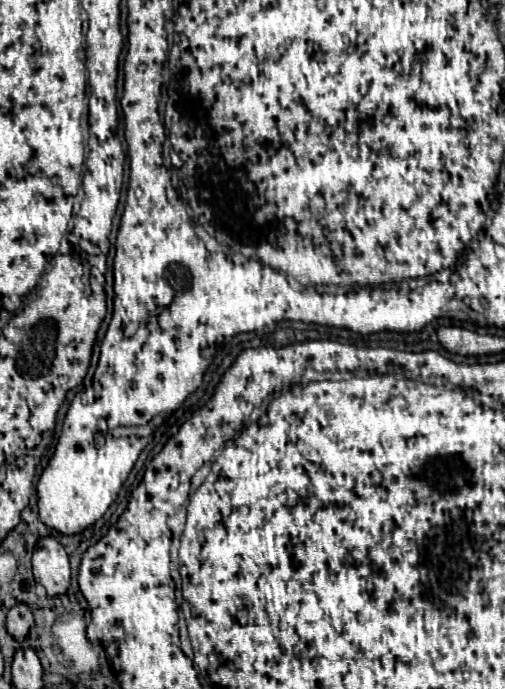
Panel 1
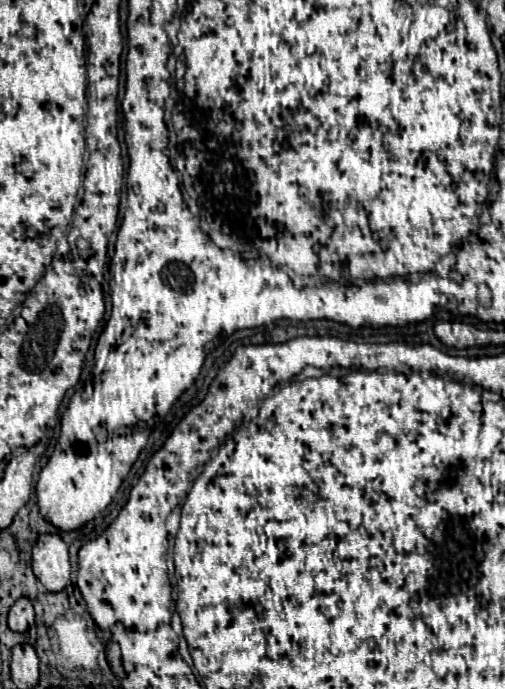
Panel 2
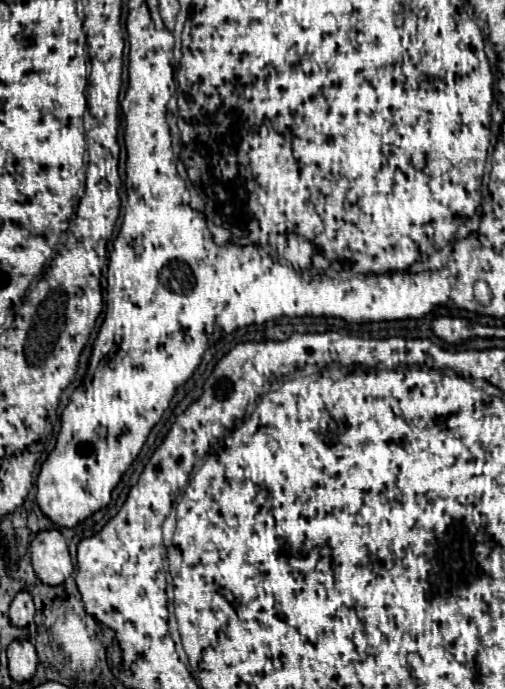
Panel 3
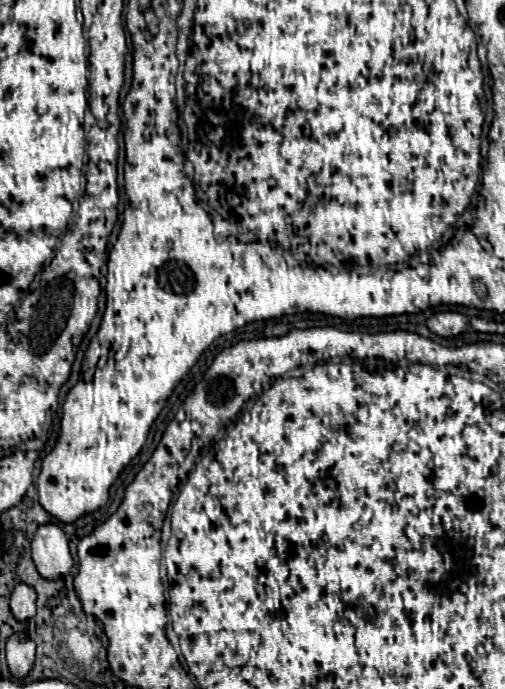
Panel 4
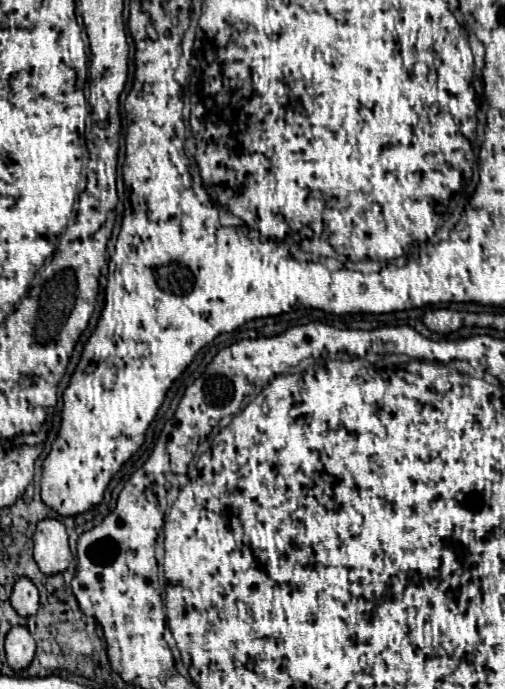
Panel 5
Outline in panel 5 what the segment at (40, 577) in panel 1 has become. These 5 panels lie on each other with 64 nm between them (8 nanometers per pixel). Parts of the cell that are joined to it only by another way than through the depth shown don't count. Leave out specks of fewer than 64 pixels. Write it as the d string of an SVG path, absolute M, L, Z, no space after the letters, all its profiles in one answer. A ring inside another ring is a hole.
M54 518L42 520L34 532L34 560L42 574L52 576L64 572L70 562L70 546L68 546L68 534L64 524L60 524Z

